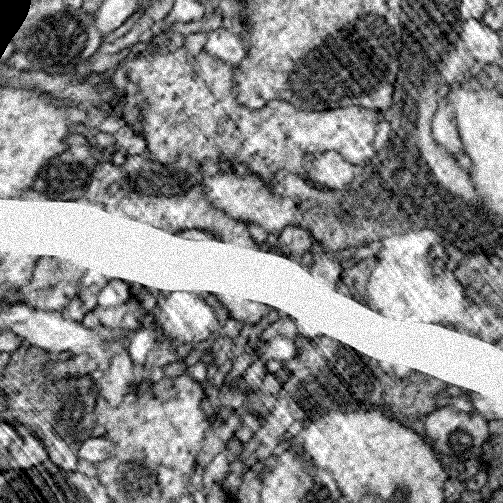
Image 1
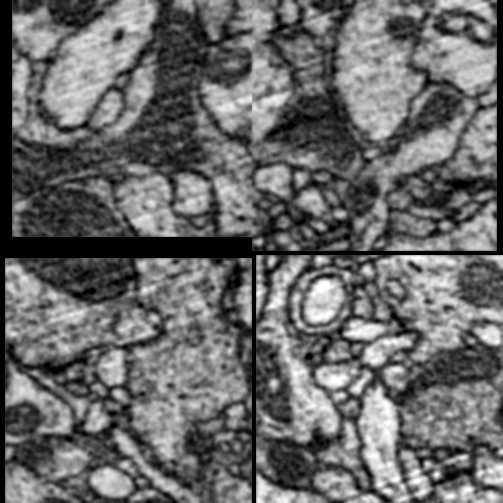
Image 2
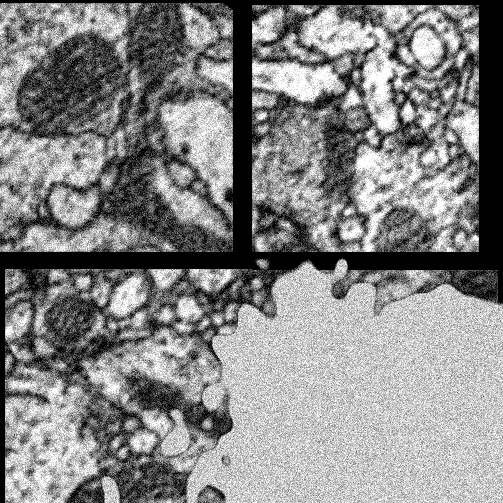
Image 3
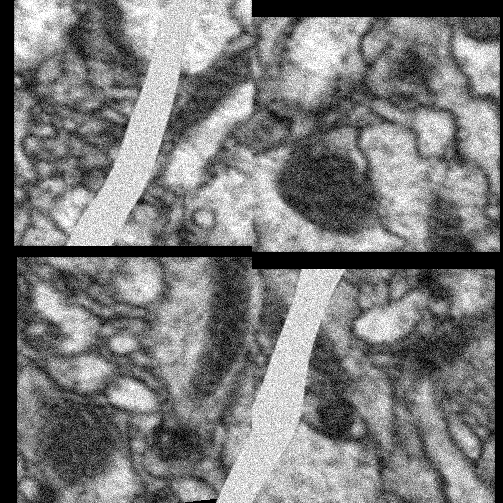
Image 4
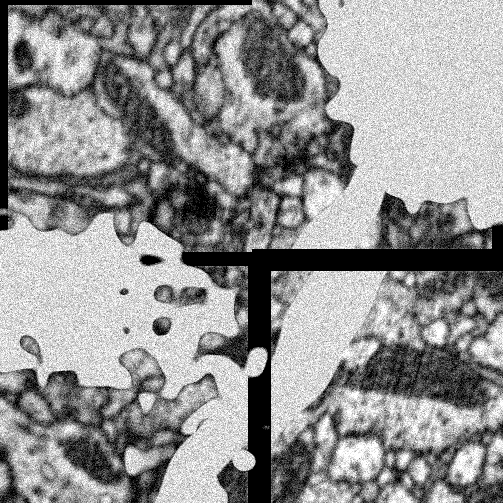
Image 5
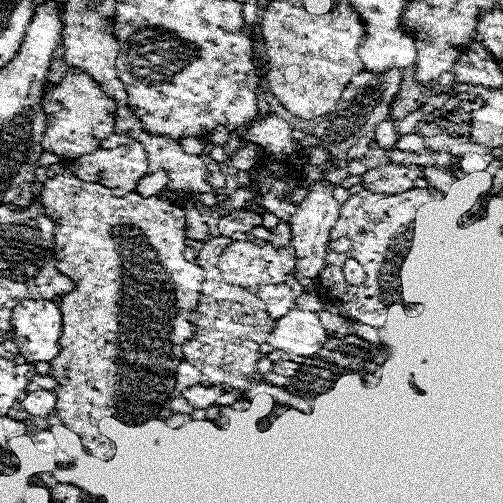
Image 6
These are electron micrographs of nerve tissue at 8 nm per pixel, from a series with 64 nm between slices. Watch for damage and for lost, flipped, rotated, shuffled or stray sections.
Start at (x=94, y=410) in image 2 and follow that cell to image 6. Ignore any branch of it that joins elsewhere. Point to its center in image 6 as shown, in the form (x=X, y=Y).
(x=40, y=403)

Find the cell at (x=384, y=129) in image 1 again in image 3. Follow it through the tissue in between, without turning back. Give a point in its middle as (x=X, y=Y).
(x=109, y=173)

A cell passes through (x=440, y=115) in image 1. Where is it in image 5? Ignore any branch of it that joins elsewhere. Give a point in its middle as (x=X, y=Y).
(x=36, y=405)

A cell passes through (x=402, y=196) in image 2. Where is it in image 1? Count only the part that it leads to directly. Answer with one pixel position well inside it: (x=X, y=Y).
(x=249, y=426)

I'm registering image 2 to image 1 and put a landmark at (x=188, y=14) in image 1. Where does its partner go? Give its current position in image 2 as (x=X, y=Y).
(x=101, y=416)

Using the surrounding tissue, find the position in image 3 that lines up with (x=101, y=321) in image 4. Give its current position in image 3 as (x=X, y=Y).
(x=213, y=295)

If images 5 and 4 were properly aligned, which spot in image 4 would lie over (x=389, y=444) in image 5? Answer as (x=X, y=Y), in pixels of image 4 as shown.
(x=148, y=308)

